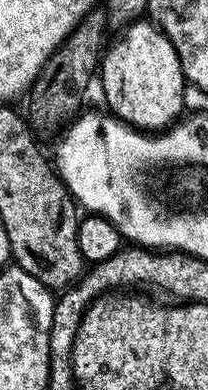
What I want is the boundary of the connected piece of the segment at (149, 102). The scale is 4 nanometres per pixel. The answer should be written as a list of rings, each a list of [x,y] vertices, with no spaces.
[[[136,22],[132,24],[130,28],[126,29],[120,36],[123,37],[120,38],[119,44],[113,45],[108,52],[106,49],[105,55],[101,60],[101,76],[103,72],[103,96],[107,99],[108,106],[112,108],[108,109],[110,109],[118,119],[122,120],[123,123],[130,124],[131,127],[136,130],[151,130],[147,128],[161,128],[157,130],[166,129],[163,127],[165,127],[166,124],[173,123],[174,120],[178,118],[179,112],[182,113],[184,111],[183,89],[185,87],[185,77],[183,75],[183,68],[179,65],[179,56],[175,53],[175,47],[172,46],[169,37],[164,36],[163,33],[155,27],[154,23],[151,22]]]

